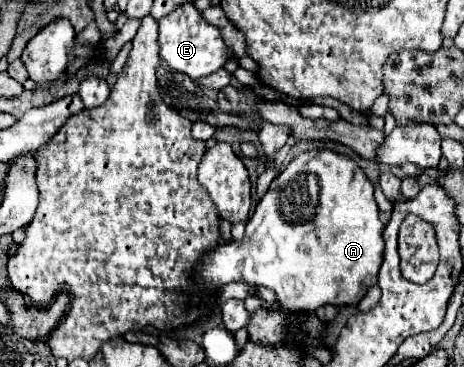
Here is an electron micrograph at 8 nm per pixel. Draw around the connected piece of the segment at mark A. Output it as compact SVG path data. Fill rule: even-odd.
M329 149L325 151L319 151L315 157L309 159L311 153L307 153L305 157L305 163L303 163L303 155L295 157L287 169L283 173L279 173L275 177L275 181L271 183L269 191L261 197L261 201L257 203L255 207L255 213L253 217L247 221L247 229L245 229L245 237L243 241L239 243L231 243L231 245L219 245L215 247L213 251L205 253L203 259L201 259L201 265L199 269L195 271L195 279L207 287L207 289L219 289L221 285L227 285L231 281L247 281L247 283L253 283L253 285L263 285L271 291L275 291L279 303L283 309L287 309L292 313L297 311L317 311L319 307L323 305L335 305L335 307L355 307L359 305L359 301L363 299L363 295L369 291L369 287L377 285L377 273L379 273L379 267L381 267L381 261L383 261L383 223L379 221L379 213L377 213L377 203L373 199L373 185L371 181L365 177L365 173L347 157L343 155L337 155Z

